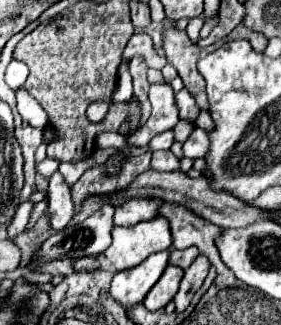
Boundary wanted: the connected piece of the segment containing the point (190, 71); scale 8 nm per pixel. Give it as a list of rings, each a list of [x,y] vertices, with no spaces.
[[[164,19],[164,51],[166,51],[166,59],[168,63],[178,71],[184,87],[190,91],[190,95],[196,99],[198,107],[208,111],[208,97],[206,97],[206,87],[202,81],[202,75],[196,71],[196,61],[202,59],[204,55],[212,53],[214,49],[218,49],[227,43],[229,39],[238,39],[236,35],[240,35],[240,27],[232,31],[225,39],[216,42],[208,47],[198,47],[196,43],[192,43],[186,35],[186,31],[176,31],[174,23],[170,19]]]

